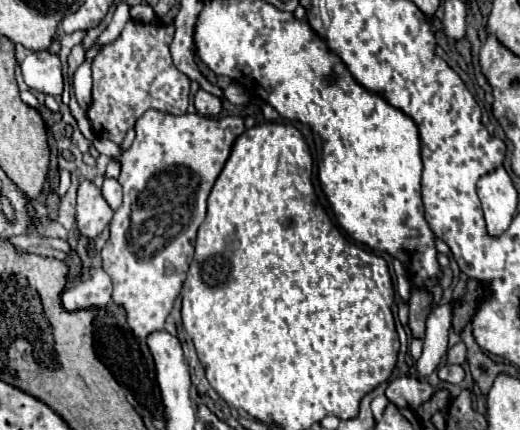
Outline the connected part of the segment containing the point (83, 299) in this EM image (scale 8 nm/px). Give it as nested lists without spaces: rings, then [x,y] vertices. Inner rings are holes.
[[[93,270],[93,276],[75,288],[63,292],[63,306],[67,310],[105,308],[111,302],[111,280],[103,270]]]

